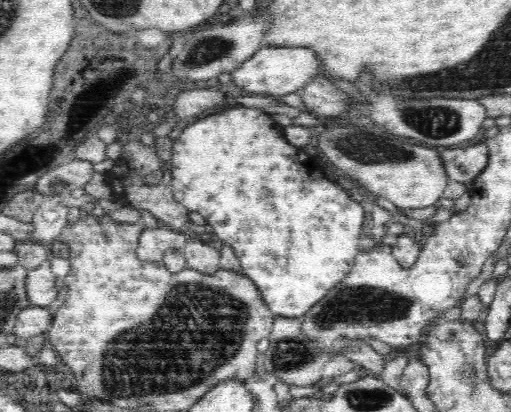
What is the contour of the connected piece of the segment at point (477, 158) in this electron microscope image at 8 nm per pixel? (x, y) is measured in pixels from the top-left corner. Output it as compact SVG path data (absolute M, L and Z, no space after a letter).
M480 143L468 147L452 147L441 151L449 180L462 184L473 182L489 163L487 144Z

